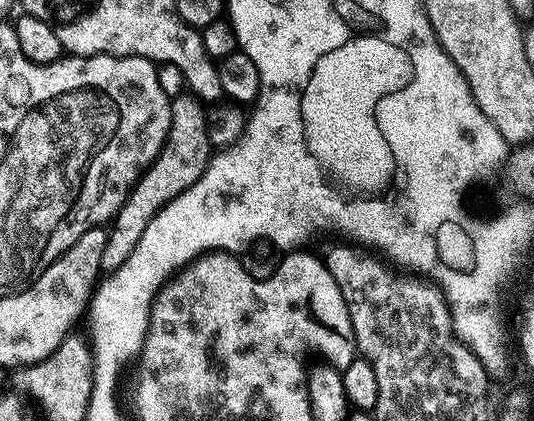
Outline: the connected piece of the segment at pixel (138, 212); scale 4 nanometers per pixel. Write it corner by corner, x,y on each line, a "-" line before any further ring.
192,95
189,100
181,100
178,96
174,96
171,103
173,121
165,145
152,167
133,188
133,193
129,195
125,205
113,217
101,255
102,269
121,268
126,258
135,250
143,230
147,230
147,222
151,222
153,215
198,182
200,176
207,170
211,159
211,151
209,152
211,124
210,121
205,121
206,105
196,95

